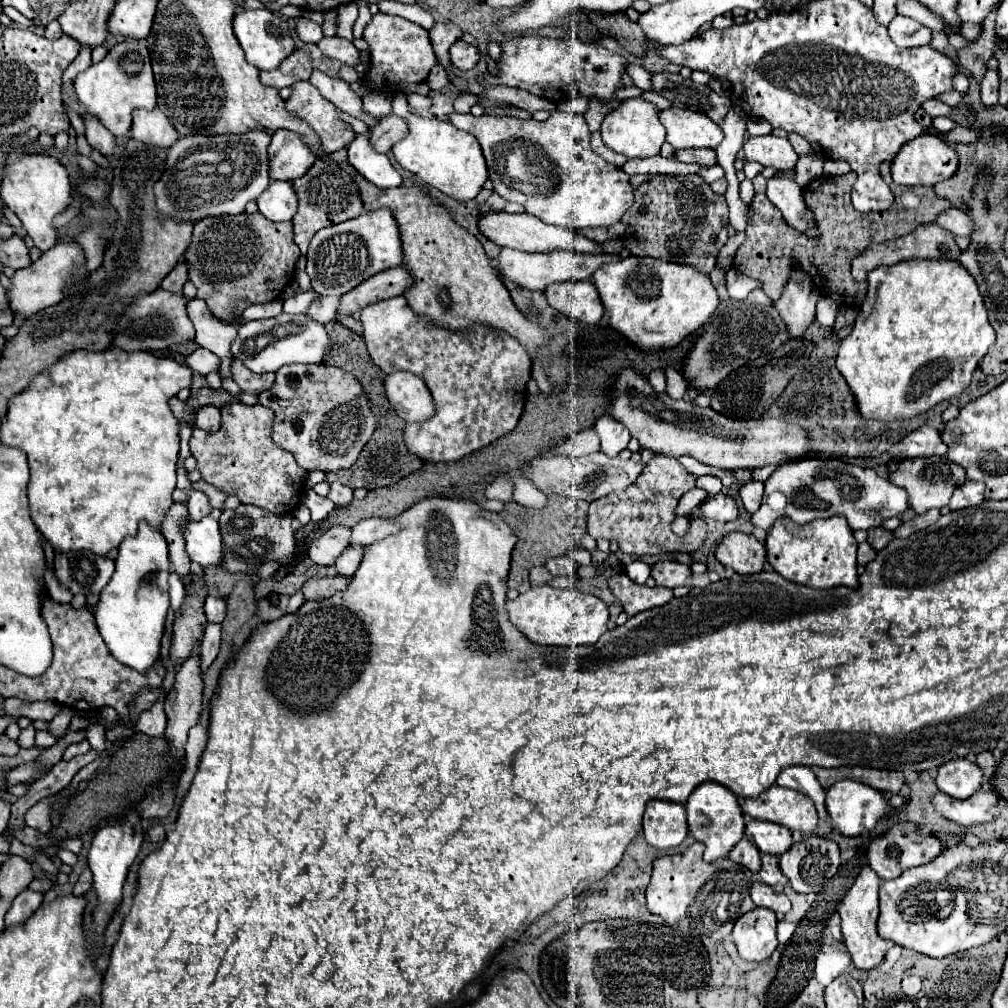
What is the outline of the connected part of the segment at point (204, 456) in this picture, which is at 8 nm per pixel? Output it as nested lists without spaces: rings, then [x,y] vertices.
[[[233,402],[221,408],[221,416],[223,424],[219,432],[207,434],[195,428],[189,440],[201,478],[227,496],[239,496],[243,504],[255,504],[273,514],[293,512],[303,494],[305,470],[297,466],[289,452],[273,444],[271,426],[275,412],[261,404],[245,406],[241,402]]]

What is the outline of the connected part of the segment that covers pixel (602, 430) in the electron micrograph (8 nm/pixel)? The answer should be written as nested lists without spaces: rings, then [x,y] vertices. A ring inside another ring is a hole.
[[[601,416],[595,422],[595,432],[601,438],[601,452],[605,452],[607,456],[617,456],[621,450],[627,448],[631,440],[629,430],[611,416]]]

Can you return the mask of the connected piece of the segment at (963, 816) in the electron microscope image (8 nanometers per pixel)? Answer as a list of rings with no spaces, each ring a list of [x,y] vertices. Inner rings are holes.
[[[993,788],[987,790],[987,792],[979,790],[977,794],[973,794],[967,800],[949,798],[943,792],[937,792],[931,798],[933,808],[943,818],[947,818],[947,820],[951,820],[955,824],[961,824],[961,826],[975,826],[975,824],[981,824],[981,822],[989,822],[991,820],[989,808],[997,806],[997,802],[999,802],[999,796],[997,796],[997,792]]]

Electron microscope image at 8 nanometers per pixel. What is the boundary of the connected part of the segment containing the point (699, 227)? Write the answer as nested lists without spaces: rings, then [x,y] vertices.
[[[665,174],[663,178],[651,180],[649,184],[641,184],[633,194],[635,204],[621,220],[627,228],[621,240],[633,256],[663,258],[665,254],[669,262],[697,268],[703,274],[709,274],[715,268],[717,252],[729,238],[729,216],[723,196],[715,194],[697,174],[677,178],[675,174]]]

